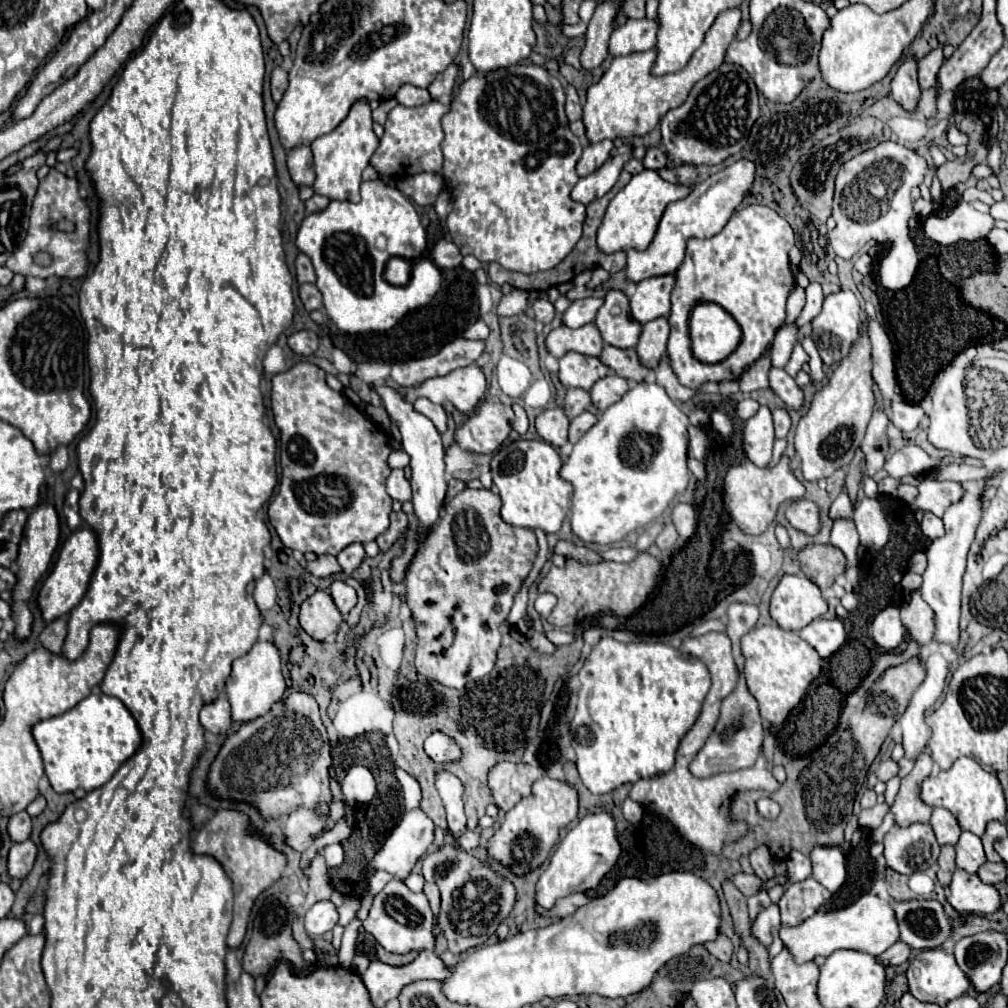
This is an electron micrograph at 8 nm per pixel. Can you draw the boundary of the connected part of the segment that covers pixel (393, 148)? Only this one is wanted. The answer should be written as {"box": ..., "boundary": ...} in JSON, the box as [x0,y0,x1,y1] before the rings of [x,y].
{"box":[370,101,450,179],"boundary":[[[432,101],[428,105],[420,107],[404,107],[396,105],[384,123],[384,135],[380,137],[380,145],[374,151],[370,165],[380,173],[380,175],[390,175],[396,179],[416,175],[416,173],[438,173],[442,175],[442,151],[440,143],[444,139],[440,121],[444,113],[448,113],[450,105],[444,105],[440,101]]]}

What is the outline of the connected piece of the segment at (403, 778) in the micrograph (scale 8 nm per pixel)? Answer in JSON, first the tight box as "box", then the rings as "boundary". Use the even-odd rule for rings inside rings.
{"box":[394,767,422,811],"boundary":[[[394,767],[394,775],[396,775],[396,779],[398,779],[400,787],[402,787],[402,795],[404,795],[406,811],[420,807],[422,793],[420,793],[420,785],[418,785],[418,781],[416,781],[410,773],[406,773],[404,769],[400,769],[400,767]]]}

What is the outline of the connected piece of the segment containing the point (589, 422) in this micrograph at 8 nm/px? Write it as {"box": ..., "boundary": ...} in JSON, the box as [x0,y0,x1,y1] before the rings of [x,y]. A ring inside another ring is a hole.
{"box":[568,411,596,443],"boundary":[[[584,411],[584,413],[578,415],[578,417],[574,417],[574,419],[570,421],[568,441],[570,441],[570,443],[576,443],[576,441],[578,441],[594,423],[596,423],[596,417],[594,417],[592,413],[588,413],[588,411]]]}

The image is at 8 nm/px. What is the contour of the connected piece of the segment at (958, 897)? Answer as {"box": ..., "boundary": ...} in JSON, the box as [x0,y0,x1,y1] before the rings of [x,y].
{"box":[948,869,1002,913],"boundary":[[[956,869],[950,883],[950,897],[948,903],[958,913],[994,913],[1002,901],[994,885],[986,885],[978,879],[976,873],[966,873]]]}

